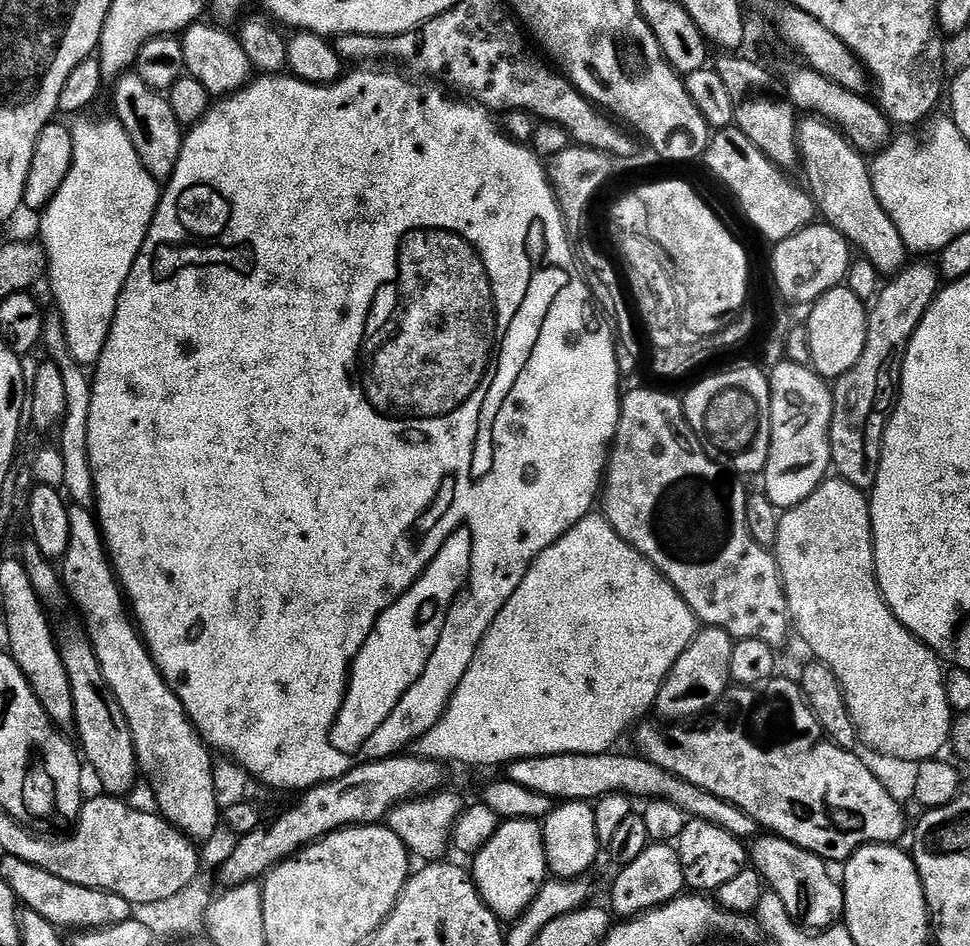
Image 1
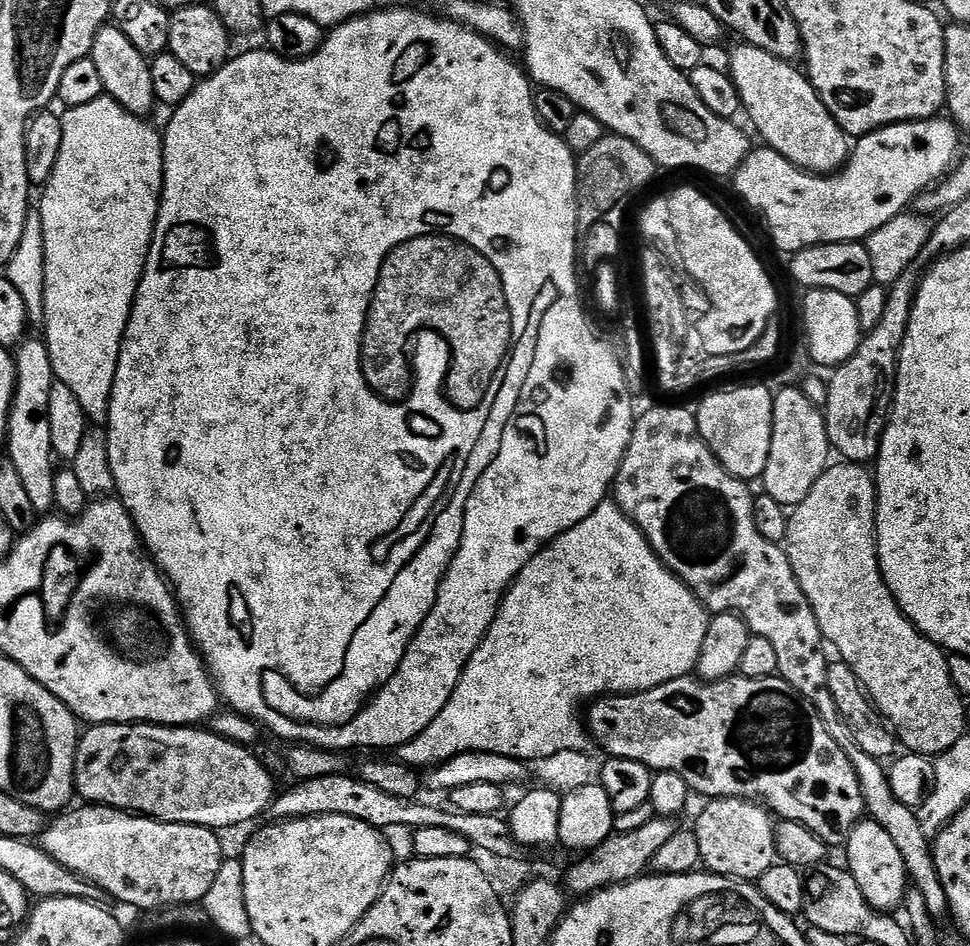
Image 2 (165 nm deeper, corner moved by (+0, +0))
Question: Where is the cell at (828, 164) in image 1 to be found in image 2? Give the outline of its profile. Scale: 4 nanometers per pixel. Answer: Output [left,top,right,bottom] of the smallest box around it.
[730,42,850,174]

